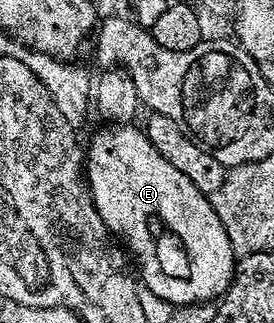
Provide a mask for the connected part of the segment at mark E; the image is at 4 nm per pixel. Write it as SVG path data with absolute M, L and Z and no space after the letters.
M129 122L105 126L109 128L99 129L93 141L87 144L83 171L95 210L99 210L99 218L103 218L109 231L127 249L128 255L137 259L136 271L140 283L151 290L151 294L174 306L216 301L225 295L232 284L235 271L235 253L227 231L213 209L210 197L200 192L187 174L175 170L175 166L171 166L171 162L167 162L167 158L155 150L140 127L133 126Z

